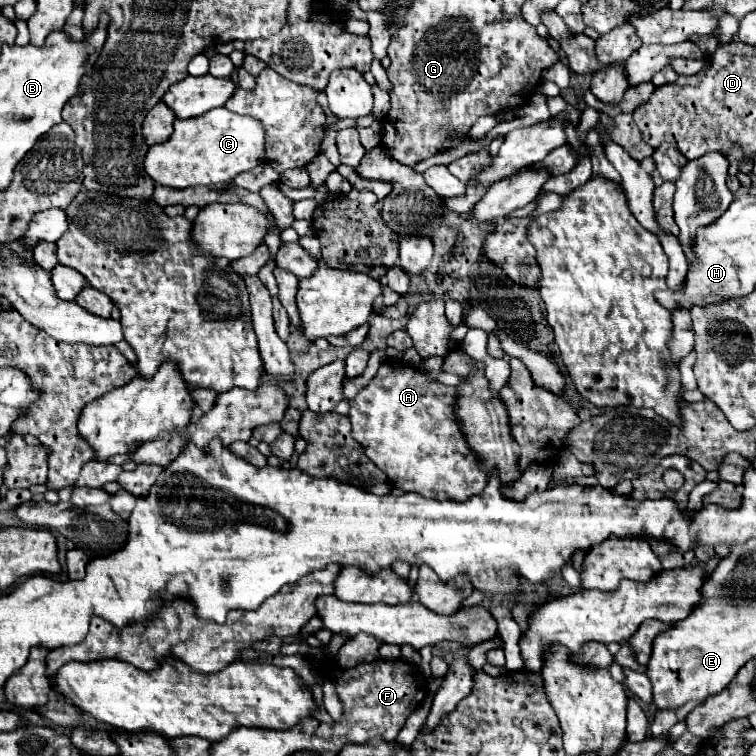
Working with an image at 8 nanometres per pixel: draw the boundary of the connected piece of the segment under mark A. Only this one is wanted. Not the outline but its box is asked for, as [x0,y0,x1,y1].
[350,364,488,502]

